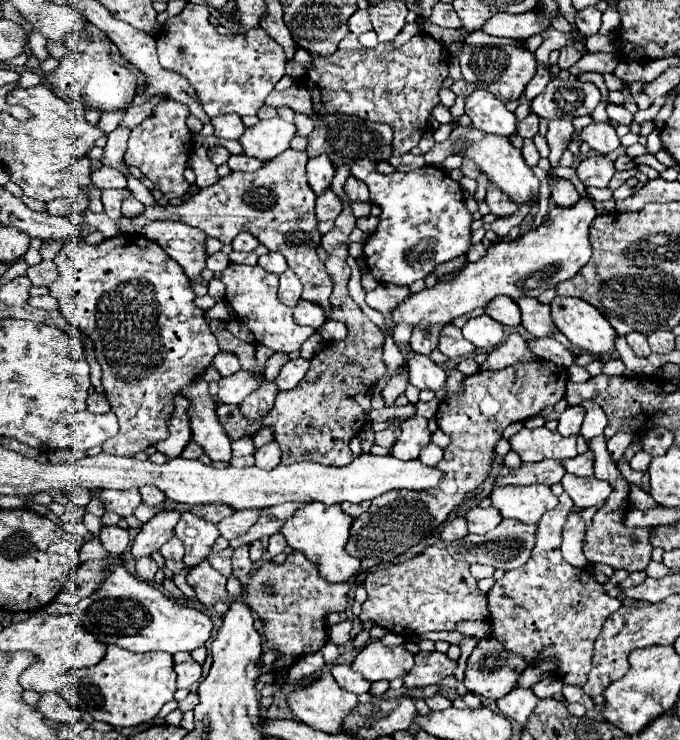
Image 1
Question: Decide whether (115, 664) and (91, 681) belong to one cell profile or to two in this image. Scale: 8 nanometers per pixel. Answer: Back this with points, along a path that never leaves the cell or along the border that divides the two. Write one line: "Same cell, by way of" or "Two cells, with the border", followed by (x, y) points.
Same cell, by way of (96, 675)

